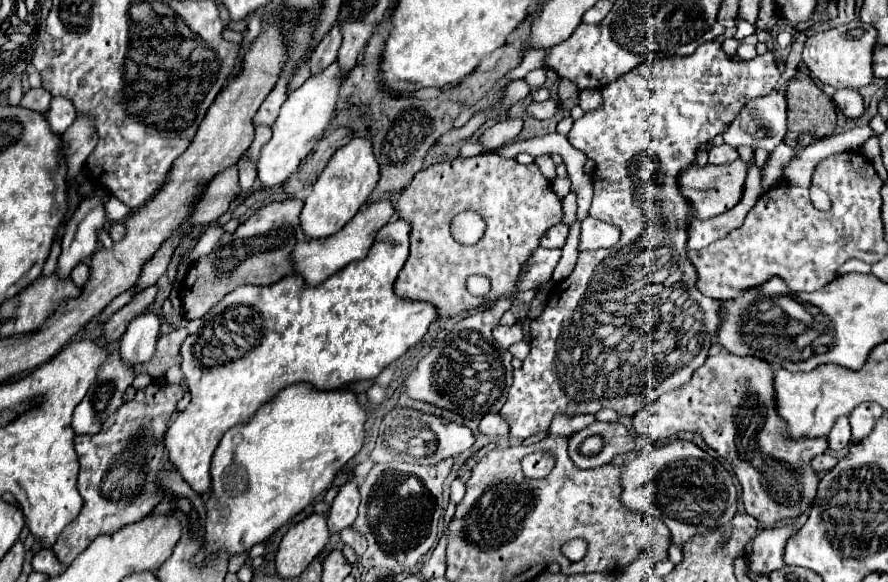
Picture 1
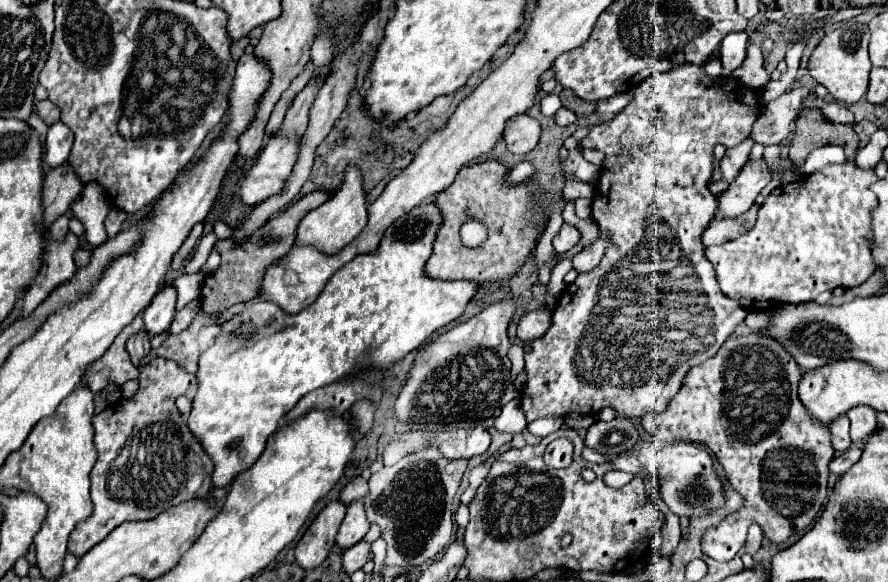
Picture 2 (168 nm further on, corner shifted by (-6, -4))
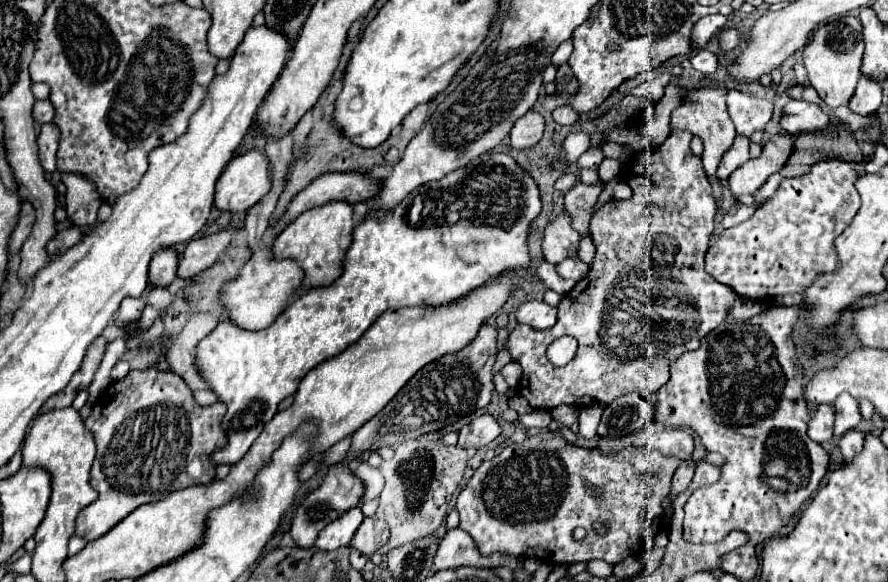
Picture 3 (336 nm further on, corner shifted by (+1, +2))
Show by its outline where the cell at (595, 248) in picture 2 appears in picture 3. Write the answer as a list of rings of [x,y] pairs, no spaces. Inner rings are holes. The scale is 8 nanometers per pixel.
[[[571,255],[569,259],[563,259],[561,263],[557,263],[557,273],[561,277],[565,277],[565,279],[579,281],[579,279],[583,279],[587,275],[587,271],[589,271],[589,265],[583,263],[577,255]]]

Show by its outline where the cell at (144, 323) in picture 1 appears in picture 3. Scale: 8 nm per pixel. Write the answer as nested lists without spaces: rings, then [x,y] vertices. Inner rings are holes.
[[[161,251],[161,255],[153,257],[149,265],[149,281],[153,287],[169,289],[169,285],[177,279],[177,253],[175,251]]]

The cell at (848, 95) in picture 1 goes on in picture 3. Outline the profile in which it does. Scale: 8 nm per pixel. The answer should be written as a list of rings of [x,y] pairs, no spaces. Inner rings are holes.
[[[789,101],[783,107],[783,119],[781,127],[787,133],[799,133],[799,131],[819,131],[829,125],[829,115],[823,113],[823,109],[815,103],[807,101]]]

